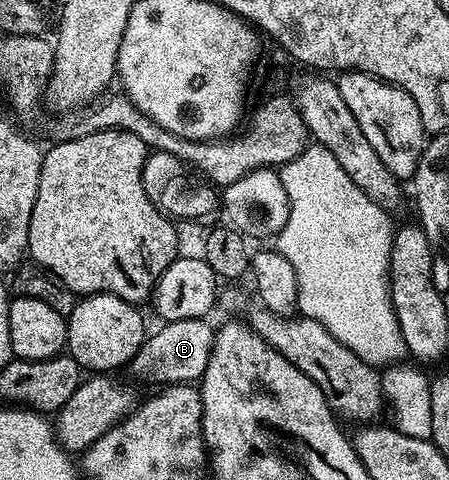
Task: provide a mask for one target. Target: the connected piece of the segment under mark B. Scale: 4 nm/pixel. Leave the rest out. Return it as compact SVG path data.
M204 318L165 321L158 333L150 332L133 356L131 370L134 379L141 385L157 385L153 387L187 385L200 380L213 349L215 331L209 323Z

